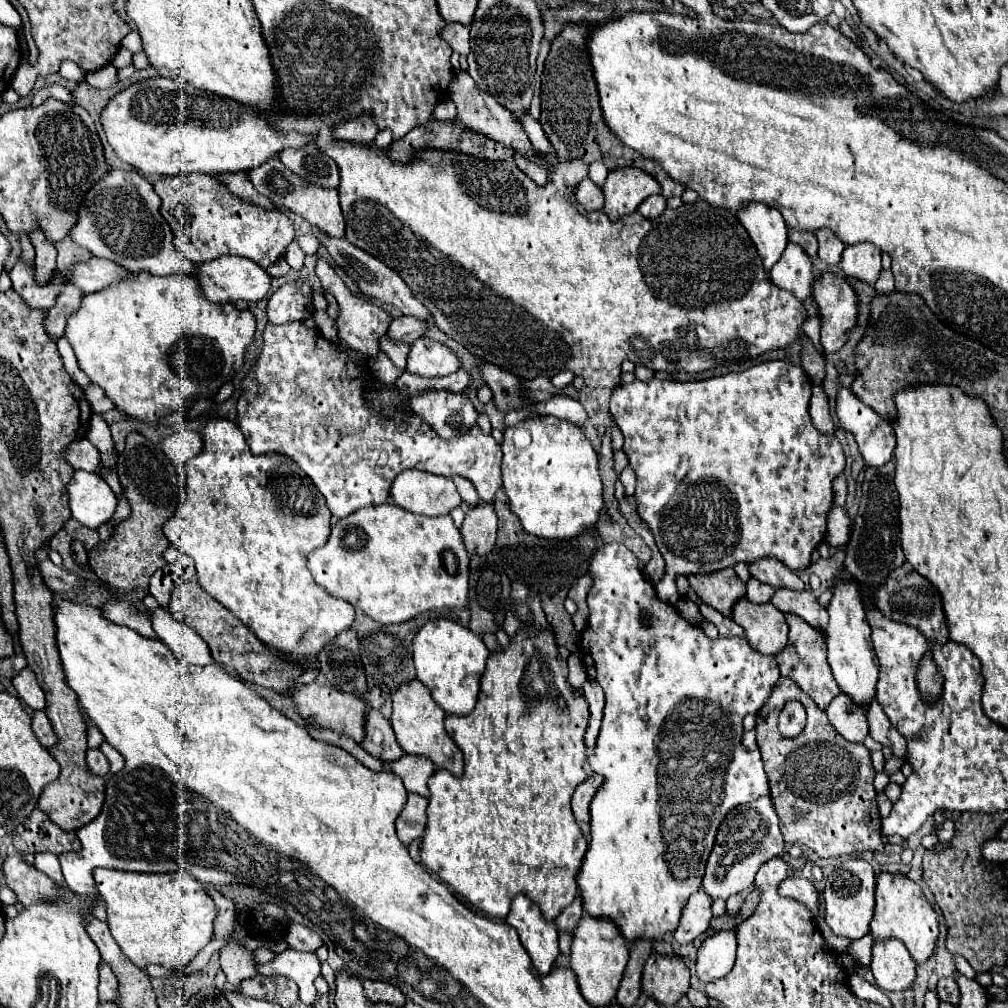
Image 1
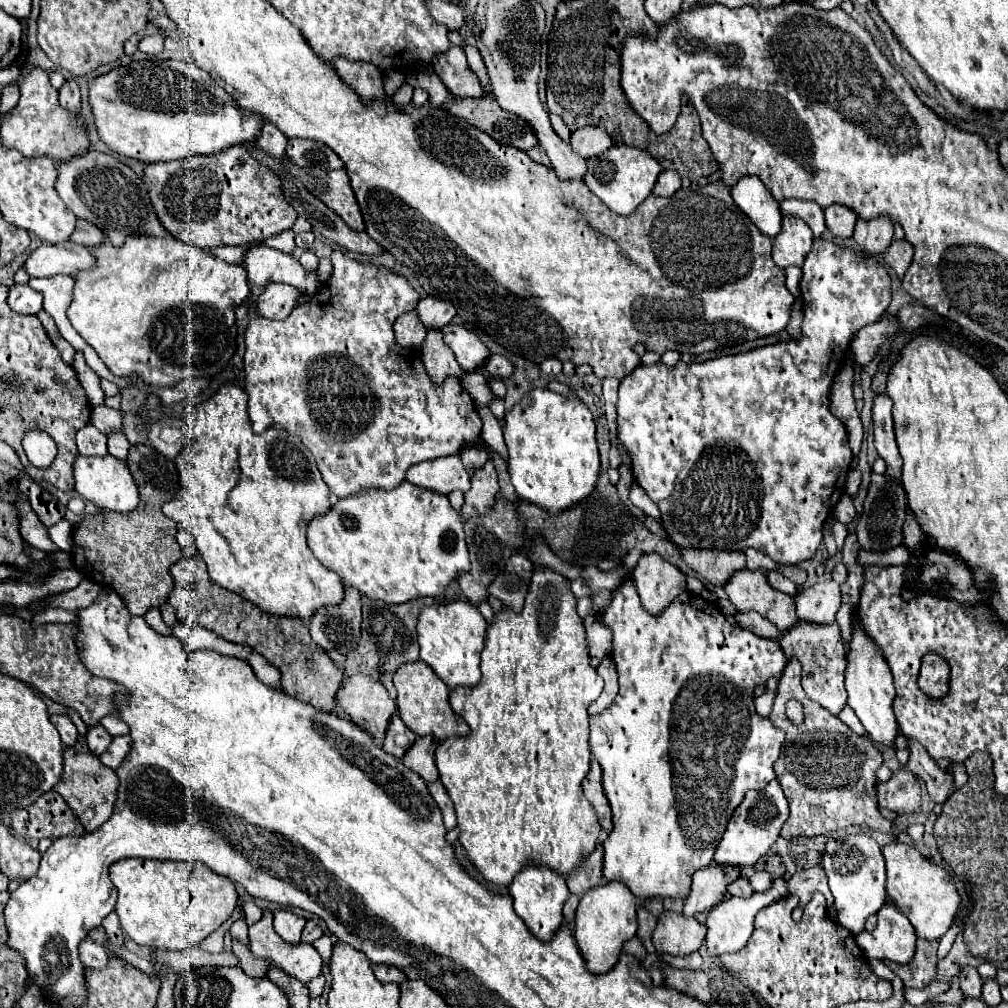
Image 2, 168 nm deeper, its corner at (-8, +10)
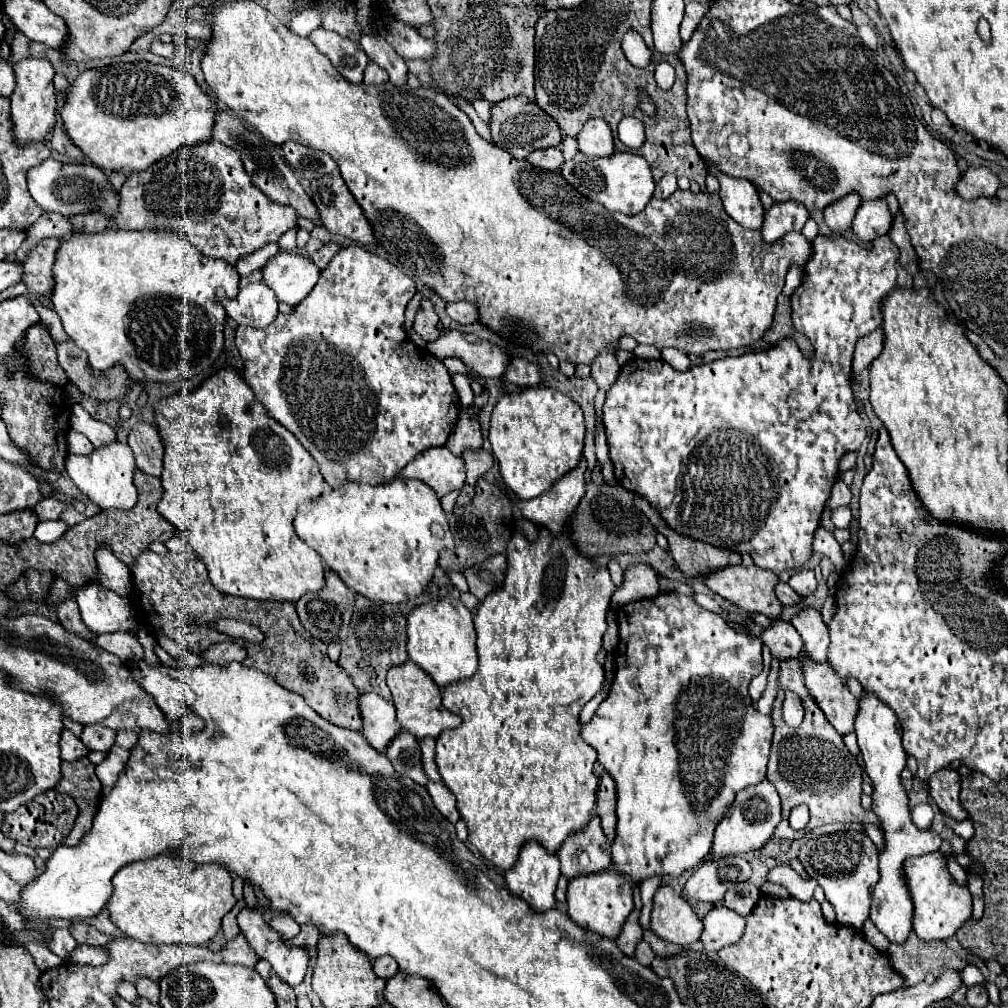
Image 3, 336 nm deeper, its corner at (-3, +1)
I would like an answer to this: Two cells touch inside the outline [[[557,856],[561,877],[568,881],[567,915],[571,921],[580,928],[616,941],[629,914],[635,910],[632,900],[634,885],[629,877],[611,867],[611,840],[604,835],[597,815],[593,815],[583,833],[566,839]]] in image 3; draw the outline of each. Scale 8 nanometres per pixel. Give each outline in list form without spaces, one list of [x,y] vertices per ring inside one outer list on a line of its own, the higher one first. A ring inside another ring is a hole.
[[[593,815],[583,833],[566,839],[557,852],[561,877],[567,881],[577,876],[601,874],[611,867],[611,840],[604,835],[601,821]]]
[[[613,867],[601,874],[577,876],[568,881],[567,915],[580,928],[616,941],[629,914],[635,910],[632,900],[633,886],[629,877],[619,874],[618,871],[613,870]]]

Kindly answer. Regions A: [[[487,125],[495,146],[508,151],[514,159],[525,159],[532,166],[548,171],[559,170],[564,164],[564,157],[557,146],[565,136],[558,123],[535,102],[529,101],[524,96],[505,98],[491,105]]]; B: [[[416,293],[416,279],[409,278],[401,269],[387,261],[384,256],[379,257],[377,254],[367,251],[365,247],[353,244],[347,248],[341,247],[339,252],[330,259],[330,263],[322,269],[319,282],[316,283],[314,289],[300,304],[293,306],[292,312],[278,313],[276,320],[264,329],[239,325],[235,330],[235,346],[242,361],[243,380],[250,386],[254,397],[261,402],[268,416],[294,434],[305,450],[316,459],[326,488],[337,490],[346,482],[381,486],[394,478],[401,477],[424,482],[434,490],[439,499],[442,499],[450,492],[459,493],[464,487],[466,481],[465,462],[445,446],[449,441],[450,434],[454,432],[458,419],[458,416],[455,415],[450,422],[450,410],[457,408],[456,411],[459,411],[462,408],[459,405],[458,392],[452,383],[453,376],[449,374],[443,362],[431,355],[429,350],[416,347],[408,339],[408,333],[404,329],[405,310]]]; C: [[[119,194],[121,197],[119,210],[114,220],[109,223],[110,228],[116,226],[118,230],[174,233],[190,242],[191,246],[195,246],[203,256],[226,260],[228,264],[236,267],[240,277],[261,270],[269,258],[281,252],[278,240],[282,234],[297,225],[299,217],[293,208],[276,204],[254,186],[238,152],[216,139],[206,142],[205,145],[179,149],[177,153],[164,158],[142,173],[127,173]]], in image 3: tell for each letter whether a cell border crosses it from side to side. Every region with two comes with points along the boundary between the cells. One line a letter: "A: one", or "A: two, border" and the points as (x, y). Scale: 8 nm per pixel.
A: two, border (556, 146), (551, 145), (543, 149), (537, 149), (524, 158)
B: two, border (444, 445), (430, 447), (416, 457), (400, 472), (401, 476)
C: two, border (277, 243), (269, 241), (246, 253), (235, 265)

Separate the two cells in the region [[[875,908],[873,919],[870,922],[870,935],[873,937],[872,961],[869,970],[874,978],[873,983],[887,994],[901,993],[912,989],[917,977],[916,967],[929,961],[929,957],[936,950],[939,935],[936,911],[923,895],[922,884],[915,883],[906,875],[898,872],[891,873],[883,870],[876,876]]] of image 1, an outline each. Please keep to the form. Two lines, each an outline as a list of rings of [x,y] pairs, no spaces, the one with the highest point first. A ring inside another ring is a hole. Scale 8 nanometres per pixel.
[[[883,870],[876,876],[875,908],[870,922],[873,942],[887,939],[902,941],[916,964],[923,965],[936,950],[939,935],[936,911],[923,895],[922,884],[915,883],[906,875]]]
[[[887,939],[874,942],[872,957],[869,970],[874,978],[873,983],[880,990],[892,994],[912,989],[917,977],[915,968],[918,965],[902,941]]]

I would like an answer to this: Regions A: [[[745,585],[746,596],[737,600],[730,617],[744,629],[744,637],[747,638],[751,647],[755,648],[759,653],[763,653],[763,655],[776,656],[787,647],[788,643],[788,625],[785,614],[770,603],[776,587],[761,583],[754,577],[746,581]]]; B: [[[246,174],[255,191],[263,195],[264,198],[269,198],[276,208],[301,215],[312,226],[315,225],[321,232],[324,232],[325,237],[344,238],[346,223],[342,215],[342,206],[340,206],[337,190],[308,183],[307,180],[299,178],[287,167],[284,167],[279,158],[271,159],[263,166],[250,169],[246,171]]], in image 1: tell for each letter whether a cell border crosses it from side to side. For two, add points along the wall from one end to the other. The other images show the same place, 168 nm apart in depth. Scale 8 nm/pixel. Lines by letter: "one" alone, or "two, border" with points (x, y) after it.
A: two, border (745, 598), (757, 603), (769, 602)
B: one

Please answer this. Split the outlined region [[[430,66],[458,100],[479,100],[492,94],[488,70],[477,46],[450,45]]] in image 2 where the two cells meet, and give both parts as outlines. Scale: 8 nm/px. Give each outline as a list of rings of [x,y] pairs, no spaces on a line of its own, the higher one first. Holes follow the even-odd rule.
[[[450,45],[444,53],[435,56],[430,65],[448,91],[458,100],[479,100],[488,97],[476,72],[468,65],[464,47]]]
[[[465,46],[464,51],[466,54],[466,58],[468,61],[468,65],[471,66],[471,69],[476,72],[477,77],[479,78],[479,82],[482,85],[482,88],[486,92],[486,94],[492,94],[491,82],[488,78],[488,70],[485,66],[482,56],[480,56],[480,52],[478,51],[477,46]]]

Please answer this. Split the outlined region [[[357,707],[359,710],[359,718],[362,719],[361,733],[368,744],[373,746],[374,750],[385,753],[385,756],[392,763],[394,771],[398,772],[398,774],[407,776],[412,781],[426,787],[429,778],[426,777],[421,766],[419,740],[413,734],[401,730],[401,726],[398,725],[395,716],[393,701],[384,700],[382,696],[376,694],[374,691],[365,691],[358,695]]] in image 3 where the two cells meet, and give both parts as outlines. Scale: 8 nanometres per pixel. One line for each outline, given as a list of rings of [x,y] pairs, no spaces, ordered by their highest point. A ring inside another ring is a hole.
[[[374,691],[358,695],[357,707],[362,719],[362,736],[374,750],[385,753],[390,741],[401,731],[393,701],[386,701]]]
[[[404,730],[398,732],[387,746],[385,756],[398,774],[411,778],[421,786],[427,786],[429,778],[426,777],[421,766],[419,740],[413,734]]]

